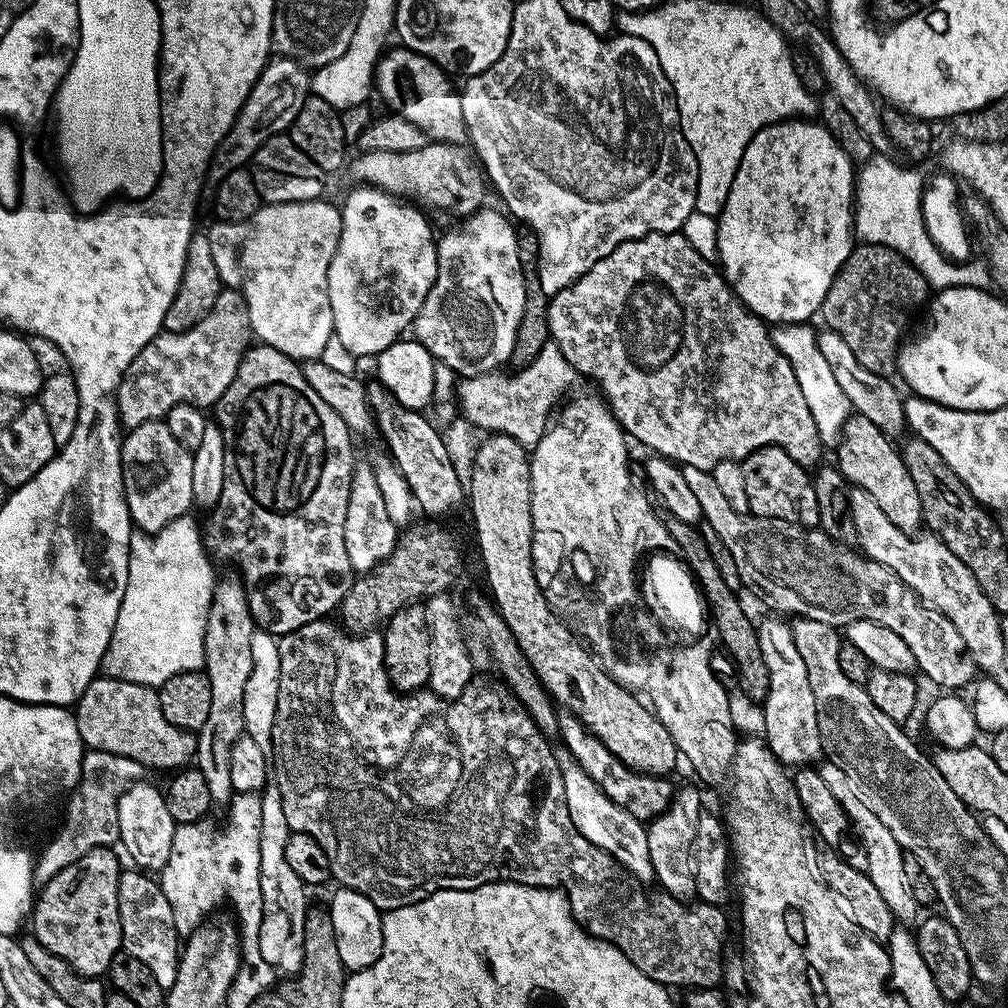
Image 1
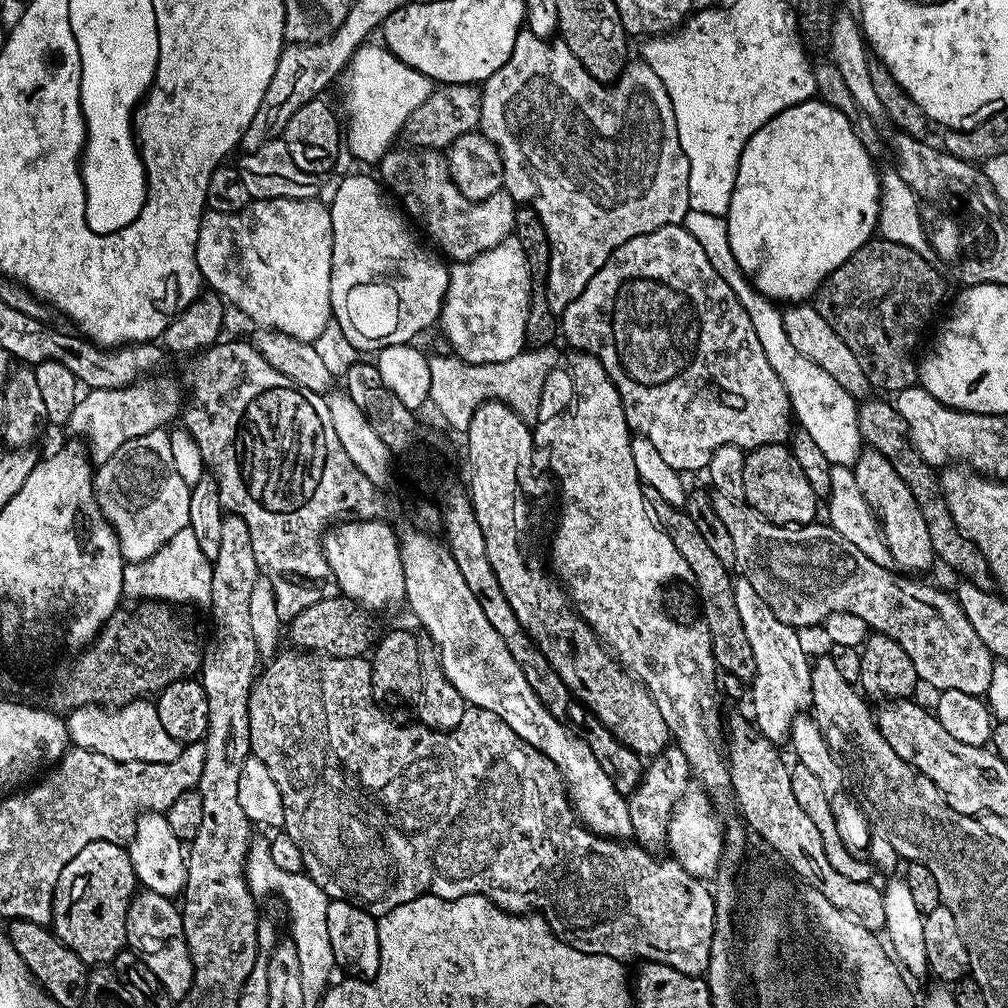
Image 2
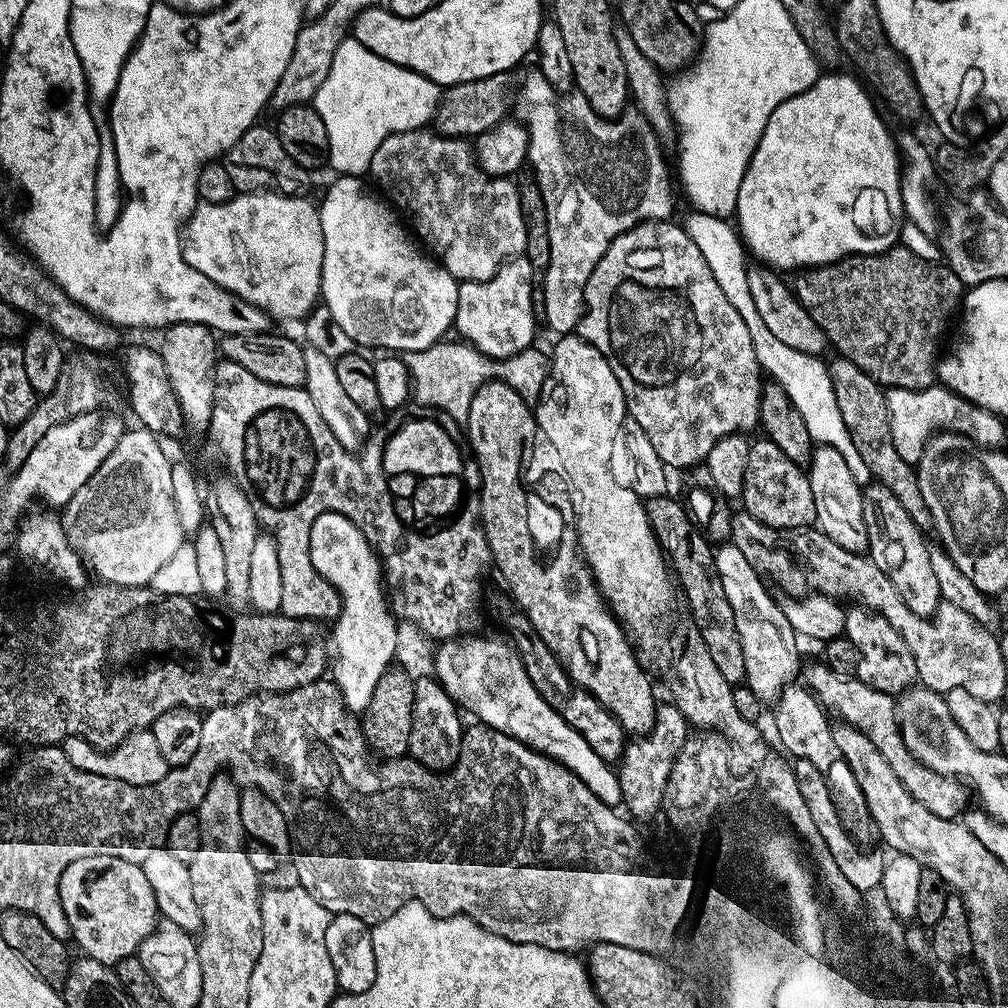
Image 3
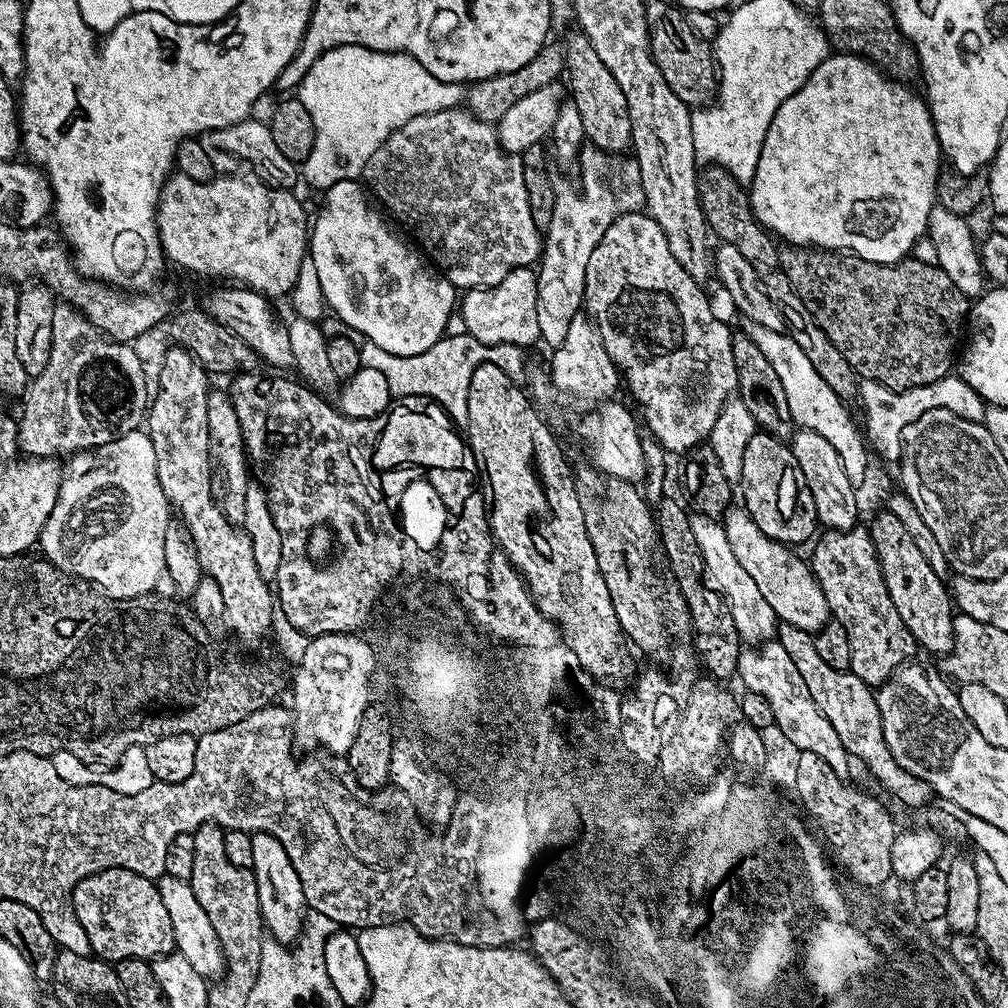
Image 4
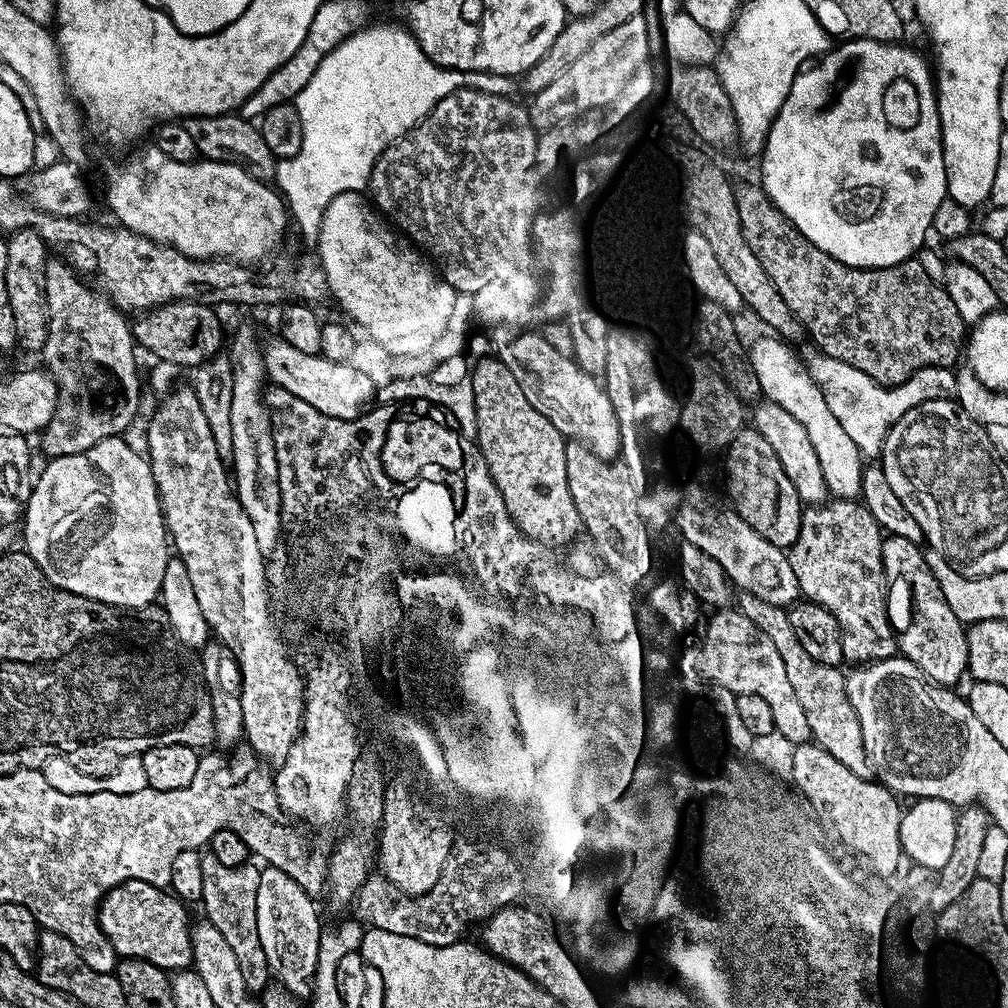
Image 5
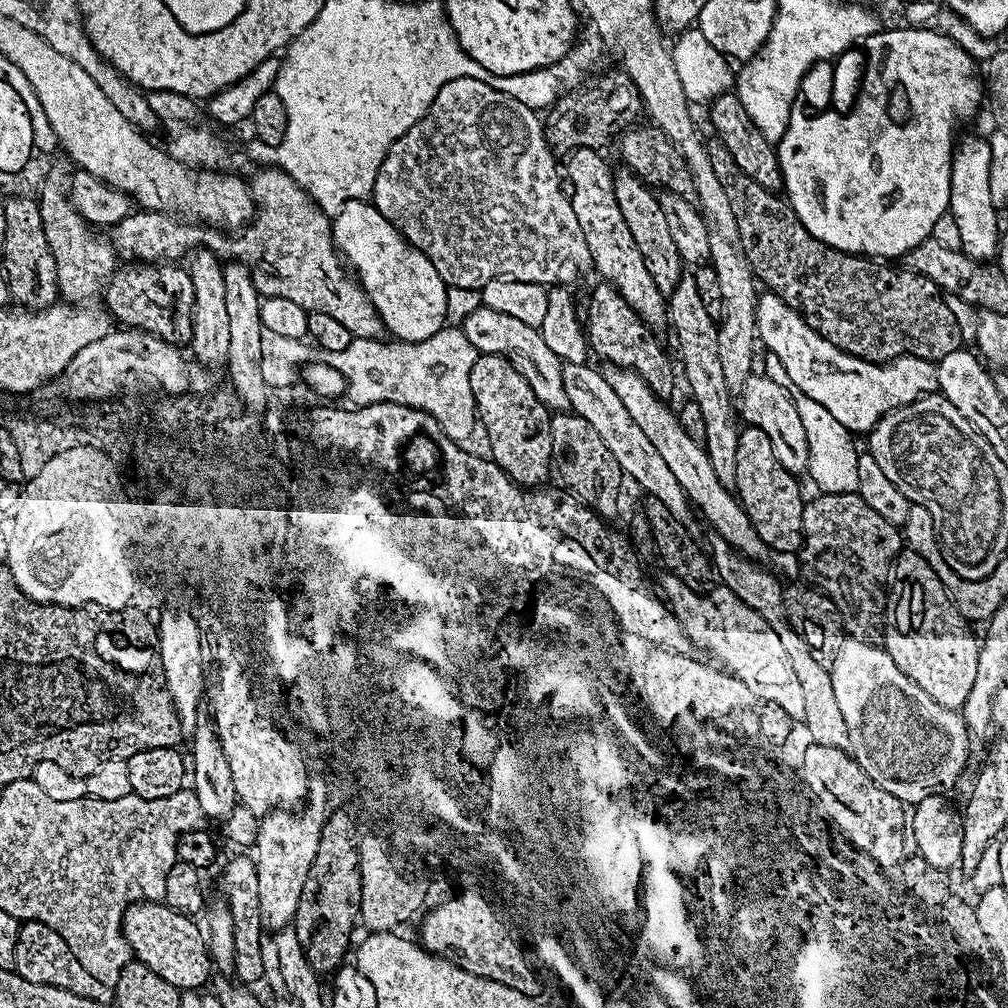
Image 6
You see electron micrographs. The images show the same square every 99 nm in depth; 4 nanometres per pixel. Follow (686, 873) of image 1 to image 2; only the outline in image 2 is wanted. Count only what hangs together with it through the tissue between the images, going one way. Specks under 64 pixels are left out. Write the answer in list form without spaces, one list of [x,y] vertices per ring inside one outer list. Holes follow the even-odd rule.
[[[675,744],[669,745],[659,756],[651,757],[650,763],[645,767],[644,777],[640,784],[627,797],[630,810],[630,824],[635,843],[649,850],[663,849],[668,842],[668,823],[676,804],[689,791],[688,779],[693,779],[691,766],[687,762],[682,750]]]

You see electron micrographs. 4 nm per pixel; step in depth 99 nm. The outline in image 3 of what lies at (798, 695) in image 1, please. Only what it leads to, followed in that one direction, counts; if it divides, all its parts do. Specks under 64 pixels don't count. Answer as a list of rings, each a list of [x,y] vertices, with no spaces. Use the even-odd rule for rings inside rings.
[[[721,544],[715,553],[718,578],[722,582],[722,590],[726,590],[726,598],[730,598],[738,638],[742,638],[742,654],[746,654],[746,684],[763,702],[775,702],[795,681],[792,679],[802,668],[800,656],[796,653],[797,632],[787,621],[777,597],[772,597],[764,589],[766,584],[762,576],[750,566],[746,554],[742,554],[736,544]]]

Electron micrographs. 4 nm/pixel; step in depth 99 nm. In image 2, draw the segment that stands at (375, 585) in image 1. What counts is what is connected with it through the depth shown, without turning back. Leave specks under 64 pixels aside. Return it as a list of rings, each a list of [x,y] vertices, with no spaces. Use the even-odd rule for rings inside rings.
[[[343,594],[322,599],[296,615],[286,628],[293,647],[325,656],[352,658],[371,651],[380,636],[371,613]]]

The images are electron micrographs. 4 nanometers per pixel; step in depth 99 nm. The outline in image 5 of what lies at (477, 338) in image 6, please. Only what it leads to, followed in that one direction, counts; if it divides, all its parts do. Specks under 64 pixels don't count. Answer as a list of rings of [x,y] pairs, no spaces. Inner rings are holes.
[[[500,326],[491,333],[494,355],[514,374],[526,402],[538,410],[560,435],[569,441],[585,444],[598,458],[615,461],[621,455],[620,431],[614,406],[599,383],[596,384],[589,373],[583,372],[572,356],[563,356],[550,342],[536,330],[524,330],[514,334],[513,329]]]

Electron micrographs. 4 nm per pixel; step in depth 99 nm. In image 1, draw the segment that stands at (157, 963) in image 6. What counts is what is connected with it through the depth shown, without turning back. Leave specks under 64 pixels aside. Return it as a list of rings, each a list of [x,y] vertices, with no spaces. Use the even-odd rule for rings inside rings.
[[[101,846],[82,854],[78,862],[66,866],[54,878],[43,881],[40,894],[35,897],[30,913],[30,932],[36,937],[50,954],[58,954],[62,962],[73,968],[79,976],[100,978],[105,975],[116,952],[121,951],[124,935],[118,914],[118,882],[122,865],[118,857],[112,853],[113,849]]]

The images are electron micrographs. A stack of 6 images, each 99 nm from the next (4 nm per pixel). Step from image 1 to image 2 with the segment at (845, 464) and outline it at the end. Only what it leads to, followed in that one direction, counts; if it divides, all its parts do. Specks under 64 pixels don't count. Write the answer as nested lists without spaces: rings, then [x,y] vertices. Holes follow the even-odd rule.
[[[868,446],[861,451],[852,473],[854,478],[858,478],[858,490],[862,490],[865,502],[872,507],[876,519],[880,521],[880,531],[892,555],[892,564],[908,574],[926,571],[934,563],[927,522],[914,494],[910,494],[910,488],[899,477],[898,470],[894,470],[894,466],[890,466],[890,462],[886,462],[878,450]]]

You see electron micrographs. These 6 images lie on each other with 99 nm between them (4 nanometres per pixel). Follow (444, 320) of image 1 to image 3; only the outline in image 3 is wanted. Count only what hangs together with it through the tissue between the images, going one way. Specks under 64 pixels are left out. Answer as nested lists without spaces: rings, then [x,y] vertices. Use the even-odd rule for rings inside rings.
[[[523,254],[506,261],[496,271],[494,278],[463,281],[458,290],[455,331],[460,331],[464,335],[461,337],[484,356],[492,356],[494,359],[506,359],[508,356],[531,349],[534,344],[532,339],[535,338],[538,329],[534,310],[531,309],[531,290],[531,268]]]

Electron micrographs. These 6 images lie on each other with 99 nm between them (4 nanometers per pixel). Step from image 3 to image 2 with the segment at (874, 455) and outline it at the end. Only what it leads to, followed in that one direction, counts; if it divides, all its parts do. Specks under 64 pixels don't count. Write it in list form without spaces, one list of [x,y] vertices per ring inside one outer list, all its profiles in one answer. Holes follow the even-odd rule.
[[[868,398],[863,401],[856,409],[856,421],[860,431],[861,441],[865,445],[878,450],[898,470],[902,482],[910,488],[910,494],[918,502],[922,510],[922,516],[927,522],[927,530],[930,535],[931,548],[933,555],[940,559],[950,568],[960,572],[965,581],[972,582],[976,587],[991,591],[994,586],[992,574],[989,570],[985,556],[981,554],[972,540],[961,534],[952,522],[952,515],[946,506],[943,496],[940,495],[940,482],[933,465],[924,461],[923,455],[913,446],[908,431],[908,425],[900,417],[900,412],[895,403],[884,400],[872,400]]]

